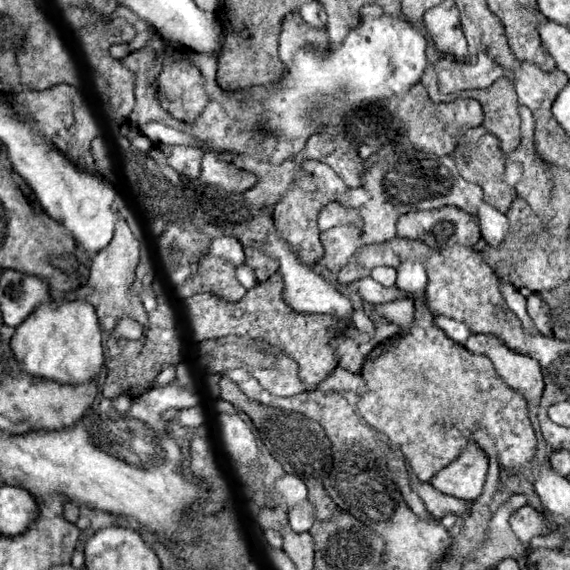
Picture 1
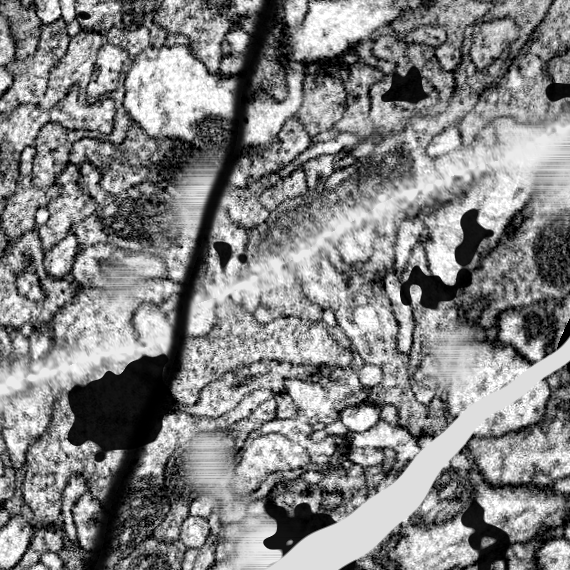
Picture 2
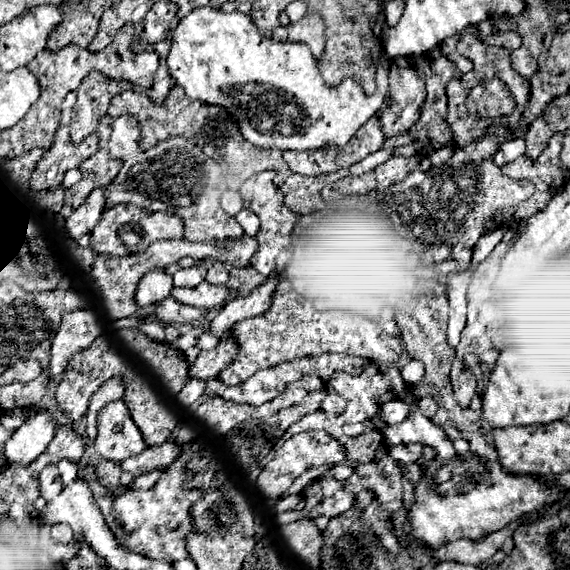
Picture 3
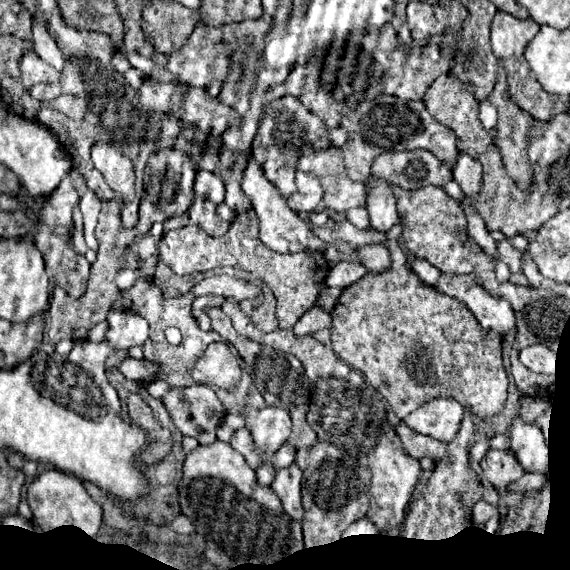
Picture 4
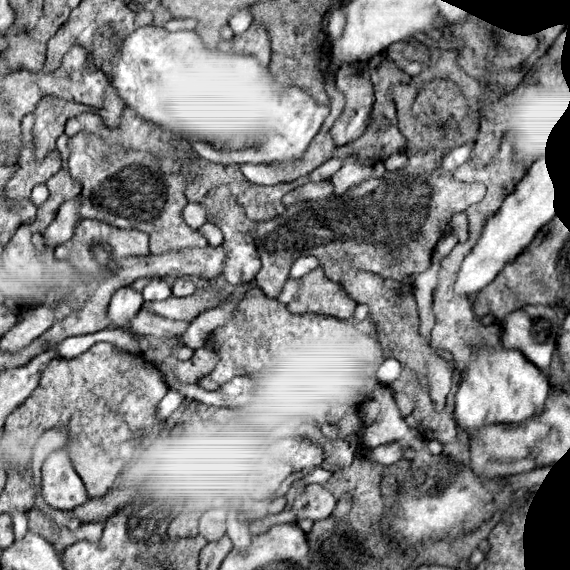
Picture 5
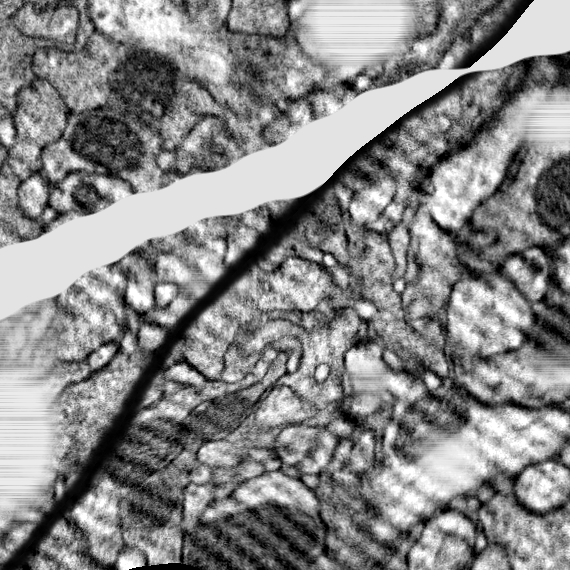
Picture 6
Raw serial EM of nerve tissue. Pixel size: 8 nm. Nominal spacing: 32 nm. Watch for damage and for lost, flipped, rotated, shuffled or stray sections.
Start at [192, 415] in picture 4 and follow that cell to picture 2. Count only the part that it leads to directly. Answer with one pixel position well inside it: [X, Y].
[294, 499]

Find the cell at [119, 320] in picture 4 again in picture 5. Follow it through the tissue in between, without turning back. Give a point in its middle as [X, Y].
[368, 413]

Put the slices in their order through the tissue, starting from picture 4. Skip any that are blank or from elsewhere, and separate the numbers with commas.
4, 6, 1, 2, 3, 5

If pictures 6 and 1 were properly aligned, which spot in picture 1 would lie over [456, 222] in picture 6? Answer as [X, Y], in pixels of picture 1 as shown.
[89, 242]

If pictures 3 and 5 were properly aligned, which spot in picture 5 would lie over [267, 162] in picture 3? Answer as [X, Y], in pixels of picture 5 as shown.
[224, 174]

